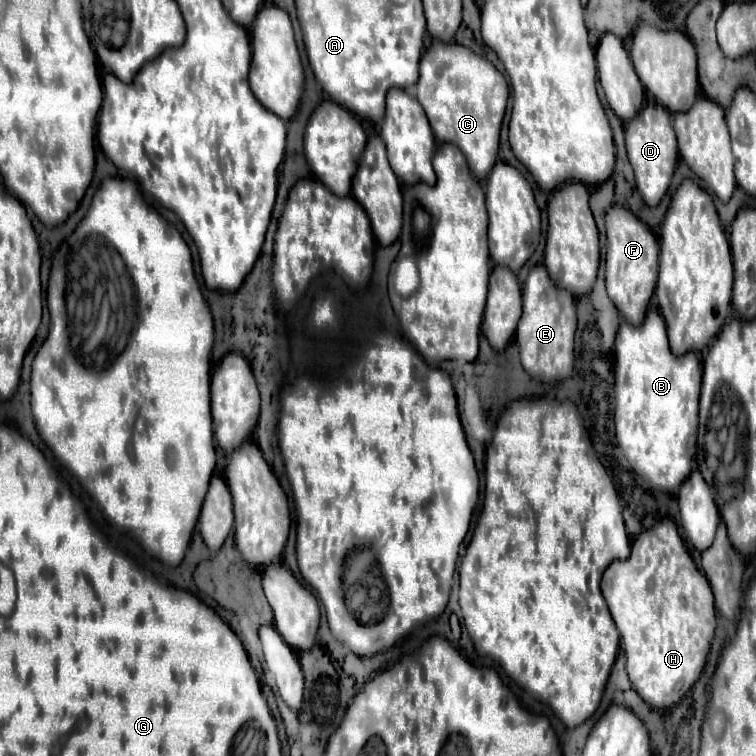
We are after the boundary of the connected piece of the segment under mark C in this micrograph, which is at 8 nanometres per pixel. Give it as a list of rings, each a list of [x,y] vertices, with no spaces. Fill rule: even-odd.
[[[434,40],[420,60],[416,98],[430,120],[432,132],[438,142],[456,144],[464,152],[478,180],[484,180],[496,162],[500,128],[508,102],[506,86],[506,78],[488,60],[460,44],[442,44]]]

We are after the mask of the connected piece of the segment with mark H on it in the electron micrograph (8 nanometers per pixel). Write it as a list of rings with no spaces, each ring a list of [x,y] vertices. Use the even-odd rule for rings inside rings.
[[[668,518],[668,520],[662,520],[660,526],[650,528],[648,532],[642,532],[642,534],[634,540],[630,558],[626,558],[626,560],[622,560],[622,562],[616,560],[616,562],[612,562],[612,564],[606,568],[604,578],[602,578],[602,594],[604,594],[606,602],[608,602],[608,608],[610,608],[610,612],[612,612],[612,618],[614,618],[614,622],[616,622],[618,630],[620,630],[620,636],[622,636],[622,648],[624,648],[624,654],[626,654],[626,660],[628,660],[626,668],[628,668],[628,676],[630,676],[632,686],[636,688],[636,692],[640,694],[640,698],[642,698],[646,704],[650,704],[650,706],[654,706],[654,708],[670,708],[670,706],[674,706],[676,702],[680,702],[680,700],[686,696],[686,692],[692,688],[692,684],[700,678],[700,674],[702,674],[702,670],[704,670],[706,656],[708,656],[708,652],[710,652],[710,642],[712,642],[712,638],[714,638],[716,610],[714,610],[714,596],[712,596],[710,584],[708,584],[708,580],[704,580],[704,576],[698,572],[698,568],[694,566],[690,554],[688,554],[686,548],[682,546],[682,540],[680,540],[680,536],[678,536],[678,532],[676,532],[674,522]],[[660,526],[662,526],[664,538],[658,538],[658,540],[660,540],[660,546],[658,546],[658,544],[652,542],[652,536],[656,536],[656,532],[660,532],[660,530],[658,530]]]

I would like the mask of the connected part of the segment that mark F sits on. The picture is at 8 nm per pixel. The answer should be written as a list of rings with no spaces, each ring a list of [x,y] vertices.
[[[612,206],[606,214],[606,234],[608,234],[608,252],[606,252],[606,290],[620,316],[630,324],[642,324],[650,298],[656,288],[658,276],[658,254],[660,246],[652,230],[642,224],[630,210]]]

